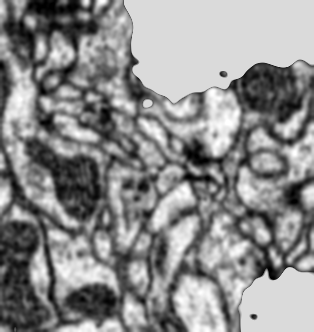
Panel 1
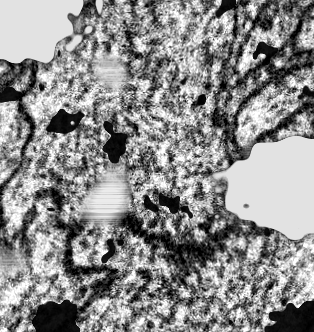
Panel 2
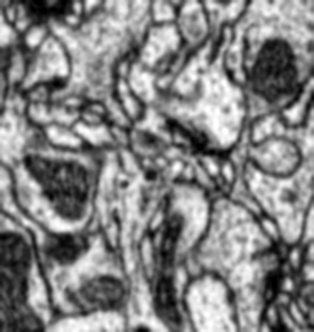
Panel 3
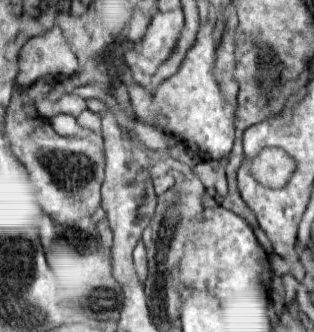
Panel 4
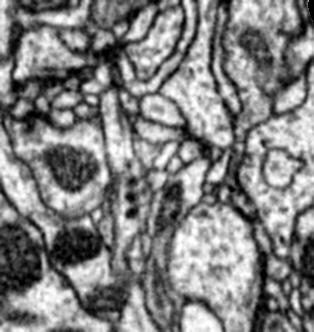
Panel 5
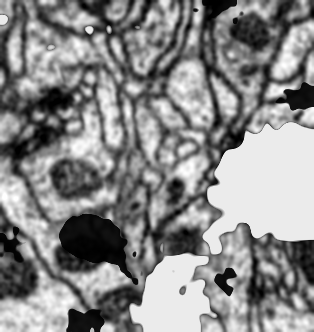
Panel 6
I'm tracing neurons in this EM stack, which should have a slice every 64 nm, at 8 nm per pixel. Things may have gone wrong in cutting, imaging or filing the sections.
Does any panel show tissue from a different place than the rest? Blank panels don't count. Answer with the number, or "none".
2

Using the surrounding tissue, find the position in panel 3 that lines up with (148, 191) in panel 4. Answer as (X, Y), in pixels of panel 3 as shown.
(155, 181)

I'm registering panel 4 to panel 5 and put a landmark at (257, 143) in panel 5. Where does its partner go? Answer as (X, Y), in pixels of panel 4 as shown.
(253, 143)

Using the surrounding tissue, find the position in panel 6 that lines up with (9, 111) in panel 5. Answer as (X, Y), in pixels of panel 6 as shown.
(25, 126)

